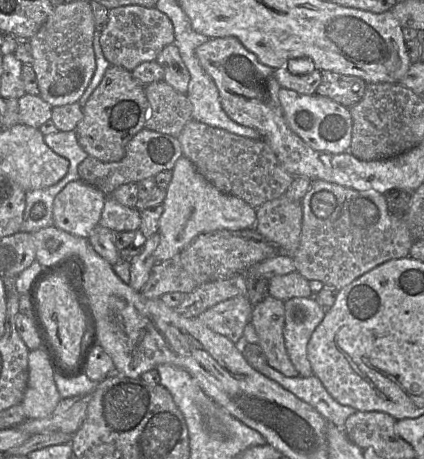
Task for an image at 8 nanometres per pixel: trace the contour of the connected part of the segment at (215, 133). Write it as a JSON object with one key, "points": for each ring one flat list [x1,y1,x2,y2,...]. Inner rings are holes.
{"points":[[193,119,184,126,177,139,180,142,183,156,191,161,207,181,218,190,244,200,254,209,284,195,294,179,294,176,284,170,270,146,263,139,254,140,242,137]]}

